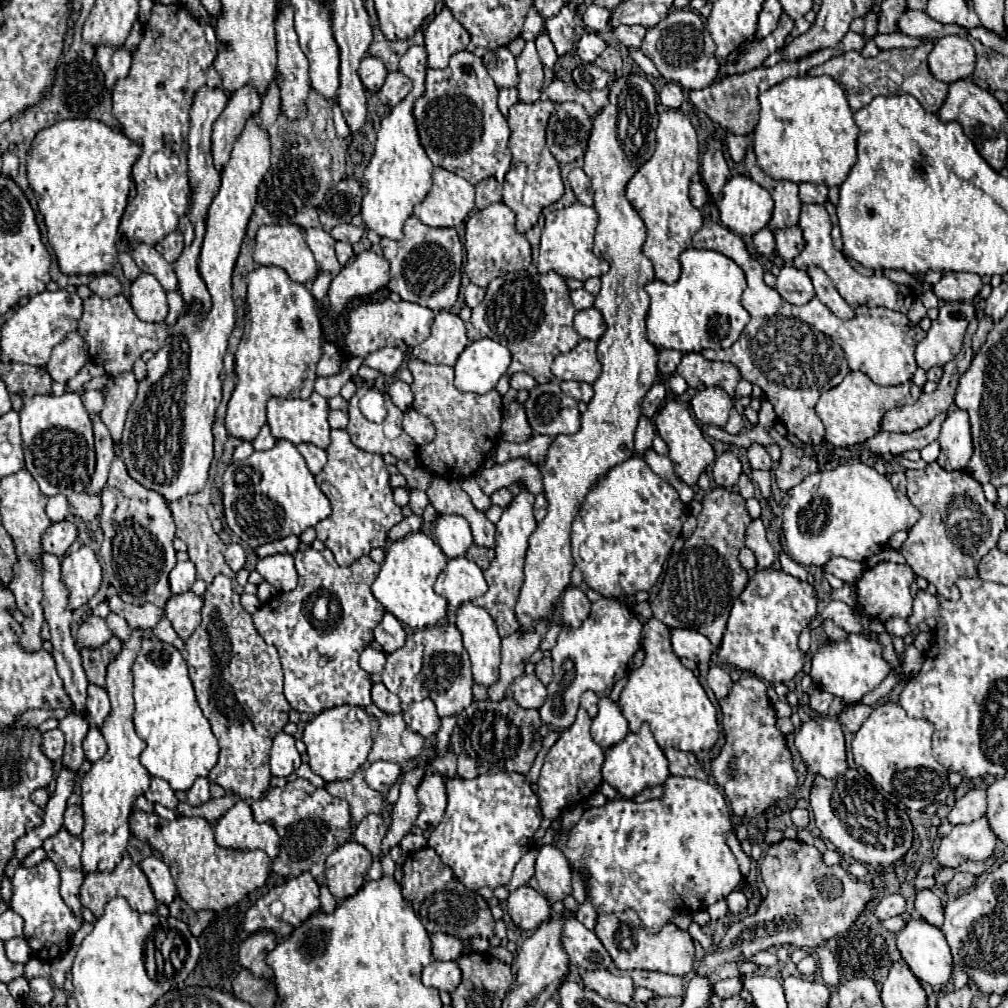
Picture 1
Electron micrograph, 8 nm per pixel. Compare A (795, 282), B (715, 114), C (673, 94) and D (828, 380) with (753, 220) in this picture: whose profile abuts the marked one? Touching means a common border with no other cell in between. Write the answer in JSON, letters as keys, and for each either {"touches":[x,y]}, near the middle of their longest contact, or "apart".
{"A":"apart","B":"apart","C":"apart","D":{"touches":[730,230]}}

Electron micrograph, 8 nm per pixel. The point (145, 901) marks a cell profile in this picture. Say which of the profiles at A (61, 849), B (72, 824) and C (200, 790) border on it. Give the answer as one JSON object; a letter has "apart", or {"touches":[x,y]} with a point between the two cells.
{"A":{"touches":[79,891]},"B":"apart","C":"apart"}

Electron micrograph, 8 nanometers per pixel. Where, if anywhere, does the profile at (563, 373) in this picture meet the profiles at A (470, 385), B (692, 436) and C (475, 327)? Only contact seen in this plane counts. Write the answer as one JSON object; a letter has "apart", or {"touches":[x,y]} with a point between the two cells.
{"A":"apart","B":"apart","C":{"touches":[560,354]}}

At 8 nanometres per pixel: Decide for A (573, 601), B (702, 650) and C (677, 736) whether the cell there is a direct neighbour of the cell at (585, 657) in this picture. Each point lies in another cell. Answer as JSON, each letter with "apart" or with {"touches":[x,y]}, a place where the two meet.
{"A":{"touches":[582,622]},"B":"apart","C":{"touches":[641,635]}}

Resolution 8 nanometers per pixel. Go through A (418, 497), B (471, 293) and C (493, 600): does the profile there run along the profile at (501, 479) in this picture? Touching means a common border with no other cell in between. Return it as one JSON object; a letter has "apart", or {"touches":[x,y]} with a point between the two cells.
{"A":"apart","B":"apart","C":{"touches":[528,489]}}

